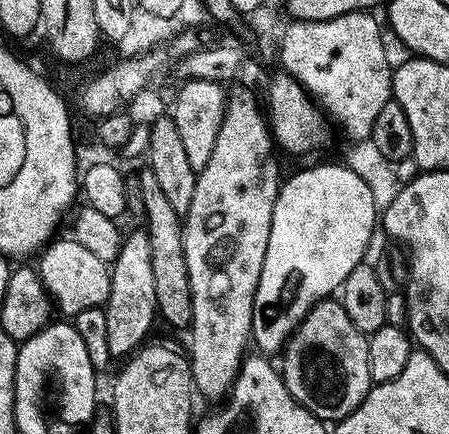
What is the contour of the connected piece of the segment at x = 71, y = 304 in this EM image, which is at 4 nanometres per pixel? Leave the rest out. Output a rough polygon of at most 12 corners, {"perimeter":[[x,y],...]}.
{"perimeter":[[70,238],[38,253],[51,303],[74,318],[103,308],[111,268]]}

